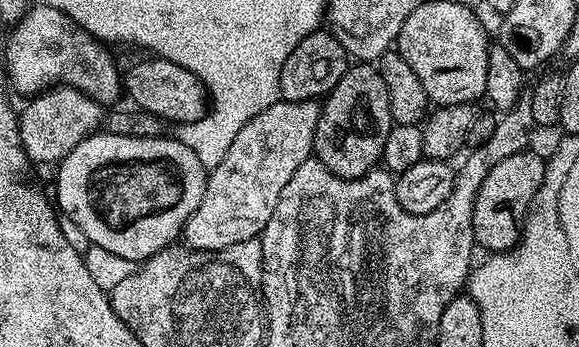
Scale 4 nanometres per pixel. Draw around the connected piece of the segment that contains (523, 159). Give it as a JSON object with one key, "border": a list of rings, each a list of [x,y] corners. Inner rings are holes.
{"border":[[[534,151],[517,152],[512,158],[504,158],[504,162],[496,162],[480,186],[472,210],[474,243],[479,249],[487,248],[485,251],[490,254],[509,252],[521,240],[522,225],[530,213],[530,203],[536,198],[546,173],[544,156]]]}

